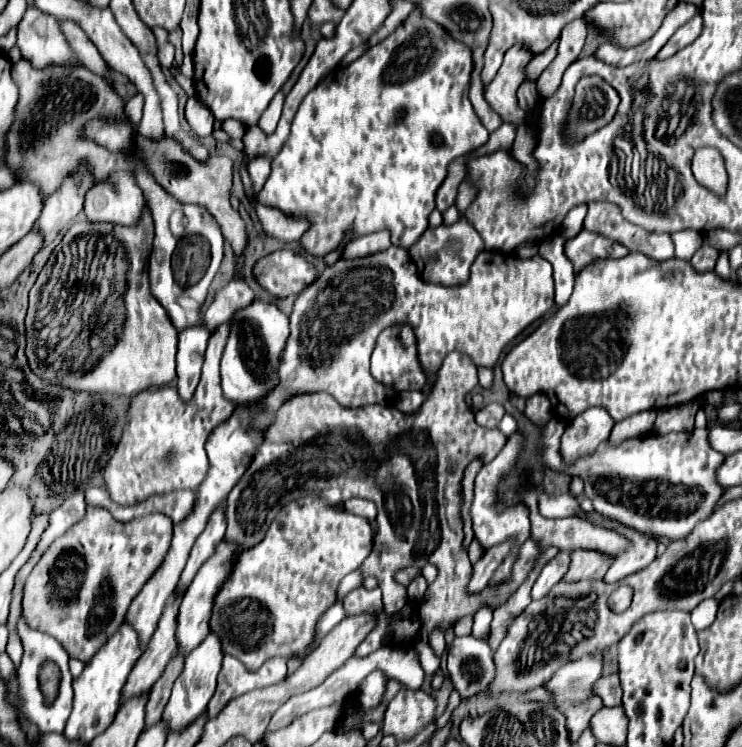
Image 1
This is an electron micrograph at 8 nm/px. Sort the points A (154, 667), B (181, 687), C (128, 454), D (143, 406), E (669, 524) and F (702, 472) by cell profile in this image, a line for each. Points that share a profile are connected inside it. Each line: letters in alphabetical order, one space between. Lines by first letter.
A
B
C D
E F

